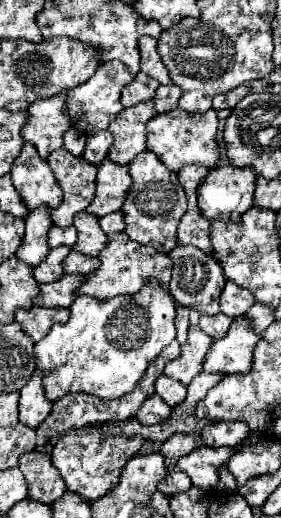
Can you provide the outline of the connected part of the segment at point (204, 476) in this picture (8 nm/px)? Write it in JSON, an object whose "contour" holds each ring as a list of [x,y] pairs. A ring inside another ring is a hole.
{"contour":[[[200,445],[196,451],[192,451],[190,455],[184,455],[178,459],[178,463],[174,465],[174,471],[184,471],[190,475],[192,483],[204,491],[208,489],[216,489],[218,485],[218,473],[216,467],[224,465],[228,461],[228,455],[232,455],[232,451],[236,451],[236,447],[206,447]]]}

